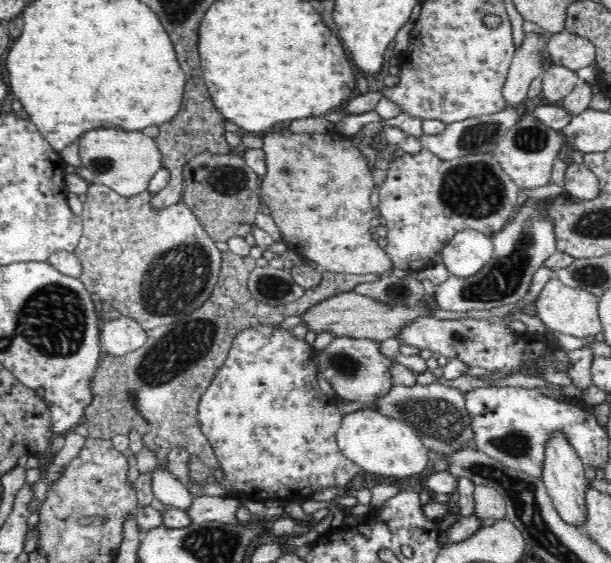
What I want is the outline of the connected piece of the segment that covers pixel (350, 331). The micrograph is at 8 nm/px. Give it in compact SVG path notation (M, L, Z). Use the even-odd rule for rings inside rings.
M351 291L336 293L335 297L327 296L327 301L321 301L303 315L303 323L307 321L311 325L312 334L329 331L337 338L367 338L381 342L394 336L394 333L409 320L429 316L431 308L421 302L414 306L391 305Z

